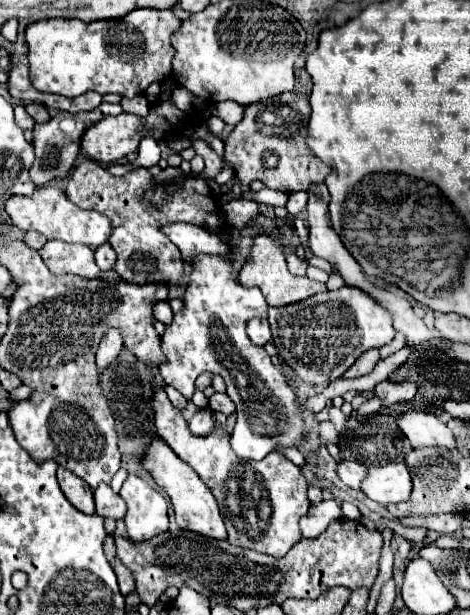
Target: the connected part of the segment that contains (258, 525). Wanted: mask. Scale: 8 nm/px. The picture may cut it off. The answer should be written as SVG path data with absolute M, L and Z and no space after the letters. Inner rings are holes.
M159 388L155 390L153 408L159 436L185 464L189 464L197 472L197 476L213 492L229 532L227 540L241 548L251 548L273 558L283 558L289 548L299 542L301 532L297 522L311 508L311 502L307 498L309 482L301 474L301 468L279 452L271 452L259 462L237 458L229 446L229 434L223 428L215 428L209 436L203 438L193 436L181 412Z

